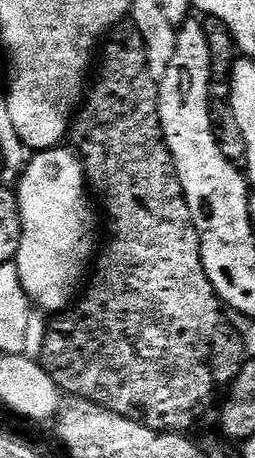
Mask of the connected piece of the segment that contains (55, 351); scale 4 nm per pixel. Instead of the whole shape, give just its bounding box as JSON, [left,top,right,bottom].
[39,26,222,434]

